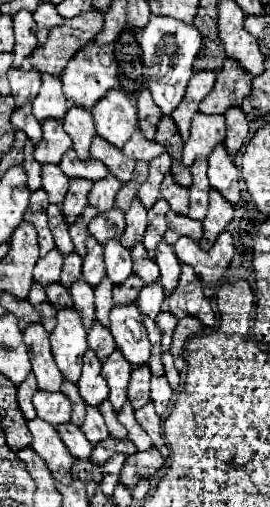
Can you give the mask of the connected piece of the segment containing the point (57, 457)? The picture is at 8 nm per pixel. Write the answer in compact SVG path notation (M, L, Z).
M39 417L31 419L27 425L33 435L31 449L37 451L37 455L45 461L53 479L61 483L71 483L71 465L75 459L65 451L61 439L57 439L57 429Z

